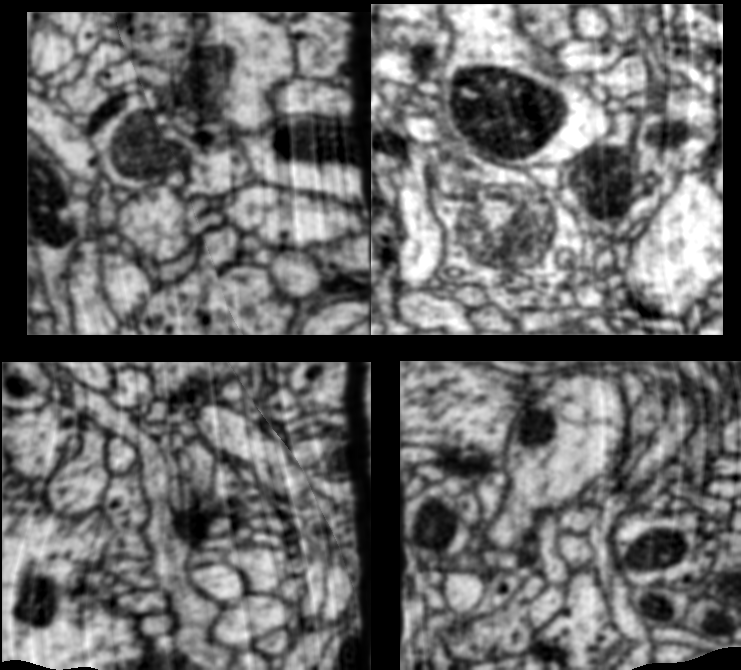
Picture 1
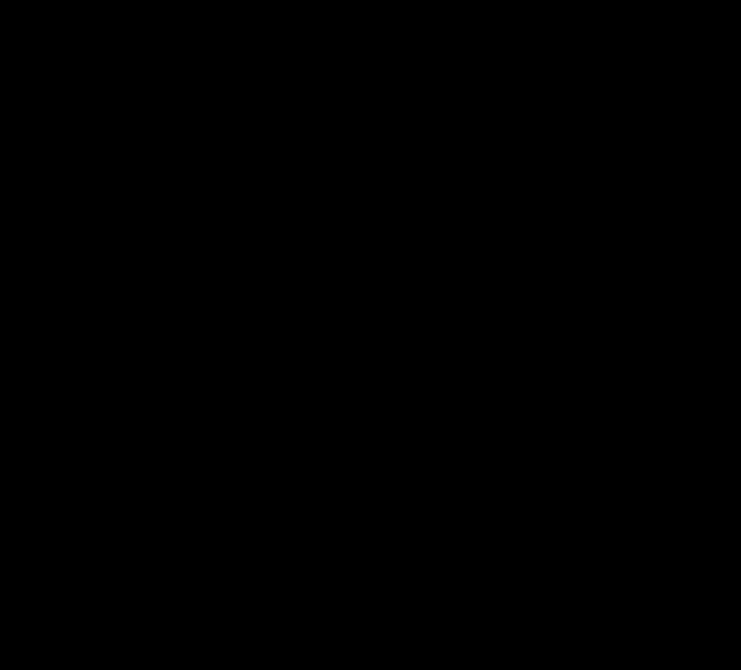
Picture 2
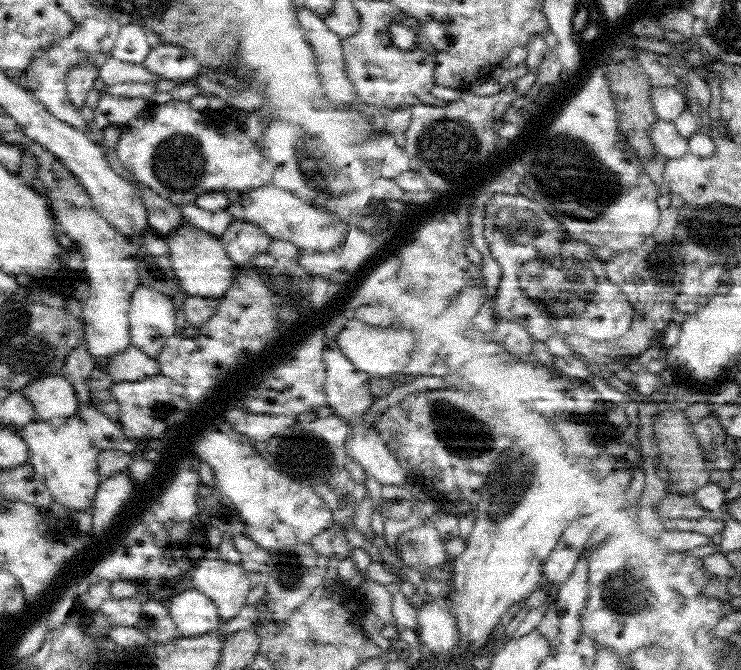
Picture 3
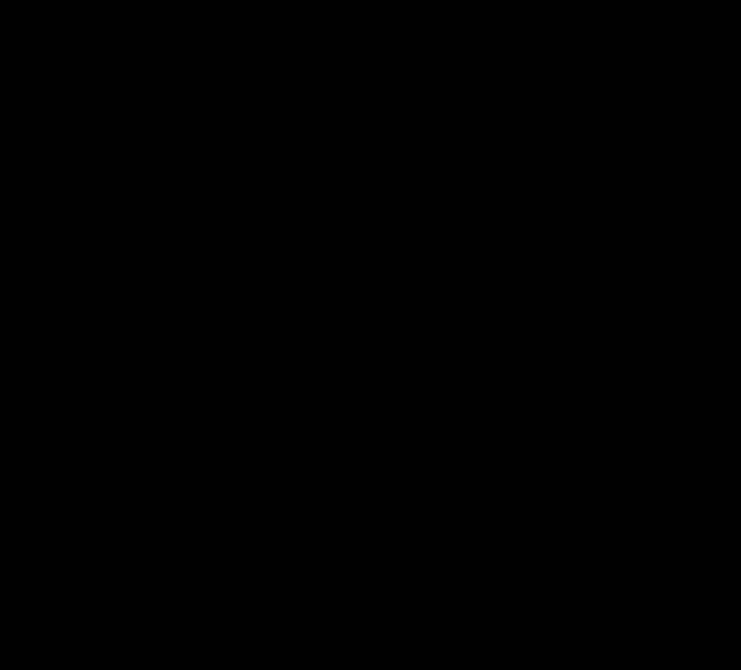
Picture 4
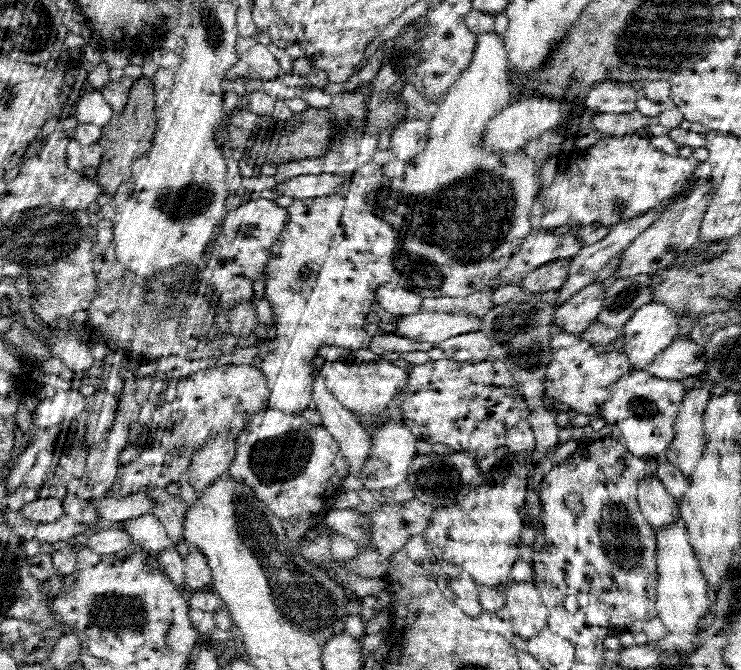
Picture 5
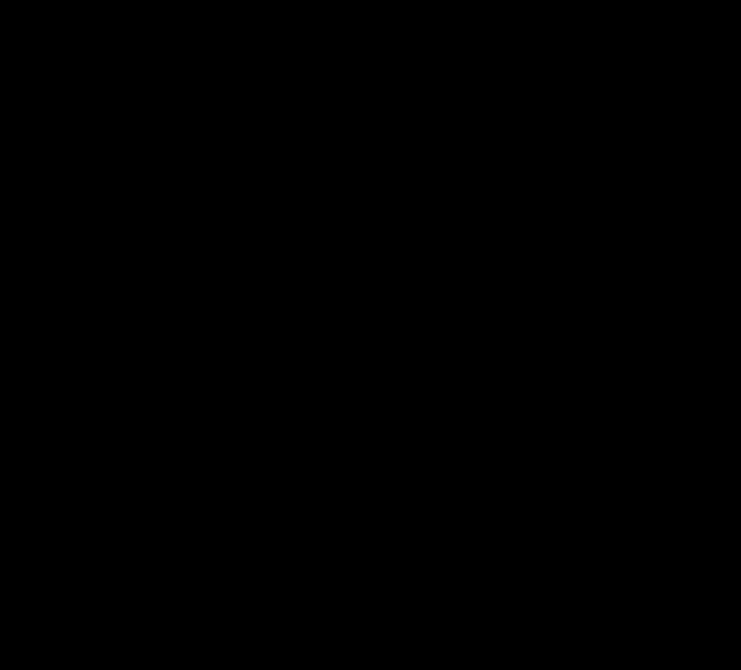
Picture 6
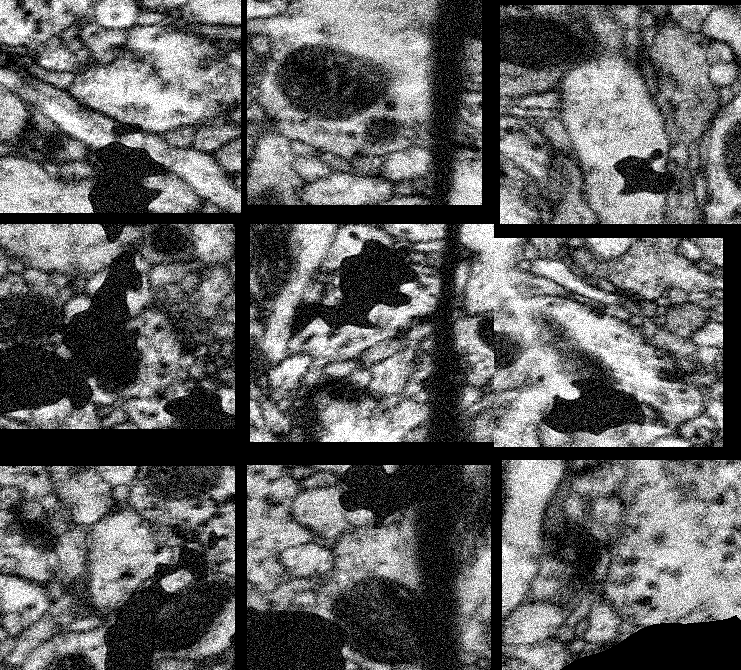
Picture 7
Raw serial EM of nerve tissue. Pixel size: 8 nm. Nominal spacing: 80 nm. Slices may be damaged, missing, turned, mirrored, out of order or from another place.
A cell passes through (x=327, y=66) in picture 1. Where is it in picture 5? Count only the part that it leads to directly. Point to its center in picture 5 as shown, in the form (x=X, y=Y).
(x=434, y=49)

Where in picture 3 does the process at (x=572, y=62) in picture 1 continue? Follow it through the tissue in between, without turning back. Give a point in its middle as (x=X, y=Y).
(x=668, y=143)

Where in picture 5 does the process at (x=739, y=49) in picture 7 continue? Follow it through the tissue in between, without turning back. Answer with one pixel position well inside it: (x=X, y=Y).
(x=93, y=108)

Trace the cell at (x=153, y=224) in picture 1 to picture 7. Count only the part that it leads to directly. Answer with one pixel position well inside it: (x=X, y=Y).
(x=214, y=236)

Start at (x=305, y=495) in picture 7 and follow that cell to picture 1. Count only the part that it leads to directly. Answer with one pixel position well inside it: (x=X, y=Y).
(x=261, y=564)

